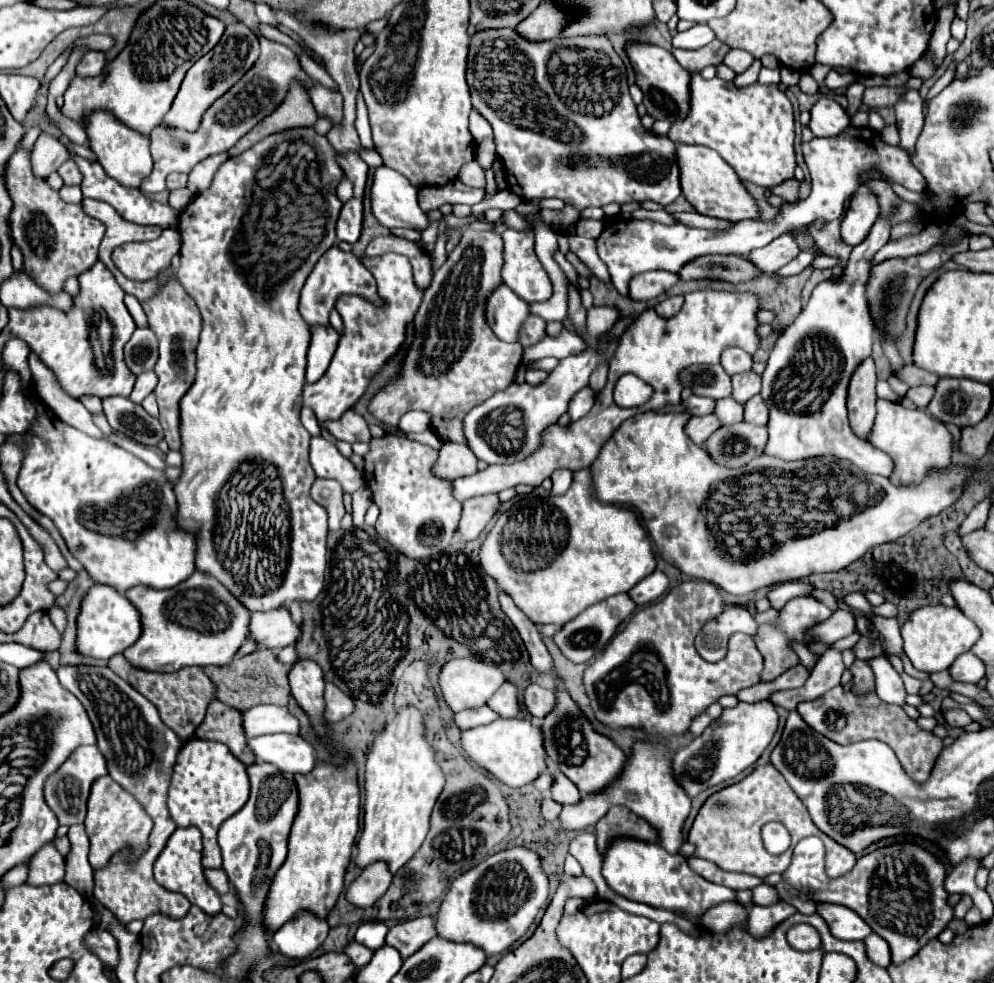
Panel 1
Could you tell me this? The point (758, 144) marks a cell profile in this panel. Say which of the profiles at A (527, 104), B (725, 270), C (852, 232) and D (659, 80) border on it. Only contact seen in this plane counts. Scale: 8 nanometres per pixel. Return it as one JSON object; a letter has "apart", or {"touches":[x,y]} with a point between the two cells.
{"A":{"touches":[670,138]},"B":"apart","C":"apart","D":{"touches":[689,101]}}

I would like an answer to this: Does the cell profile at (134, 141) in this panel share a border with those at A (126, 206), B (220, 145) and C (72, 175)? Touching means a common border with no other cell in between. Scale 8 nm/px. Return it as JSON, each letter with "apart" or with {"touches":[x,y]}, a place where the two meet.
{"A":{"touches":[113,177]},"B":{"touches":[152,161]},"C":"apart"}

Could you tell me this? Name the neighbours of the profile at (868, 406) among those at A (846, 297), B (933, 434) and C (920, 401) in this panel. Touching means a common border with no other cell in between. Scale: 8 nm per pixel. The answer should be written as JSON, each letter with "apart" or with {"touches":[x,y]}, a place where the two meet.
{"A":{"touches":[846,398]},"B":{"touches":[874,418]},"C":"apart"}

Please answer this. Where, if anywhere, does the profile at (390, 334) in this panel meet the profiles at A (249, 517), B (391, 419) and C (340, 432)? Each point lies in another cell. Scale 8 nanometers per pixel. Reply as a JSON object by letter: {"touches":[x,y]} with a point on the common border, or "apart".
{"A":{"touches":[301,394]},"B":{"touches":[418,306]},"C":{"touches":[334,418]}}

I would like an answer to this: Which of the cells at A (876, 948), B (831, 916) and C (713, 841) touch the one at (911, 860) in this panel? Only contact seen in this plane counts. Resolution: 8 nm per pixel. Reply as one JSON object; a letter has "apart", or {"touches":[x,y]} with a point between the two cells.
{"A":{"touches":[887,944]},"B":{"touches":[850,909]},"C":{"touches":[824,858]}}

